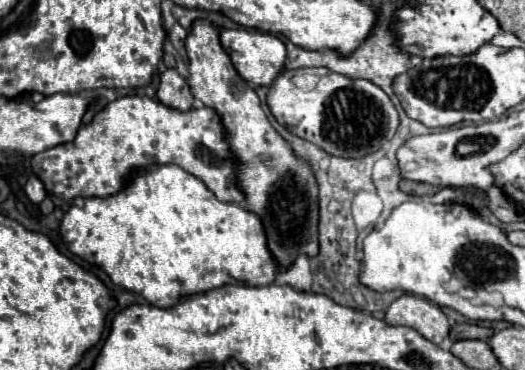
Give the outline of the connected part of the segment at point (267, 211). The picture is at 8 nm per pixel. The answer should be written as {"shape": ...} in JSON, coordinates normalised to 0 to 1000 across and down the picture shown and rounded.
{"shape":[[[370,54],[354,103],[362,162],[366,259],[423,314],[434,389],[450,416],[457,508],[469,524],[469,562],[488,573],[507,616],[510,670],[526,692],[533,730],[549,724],[568,686],[606,686],[606,557],[602,486],[583,438],[571,438],[541,373],[518,346],[499,297],[491,254],[450,195],[434,141],[419,119],[419,81],[400,54]]]}

